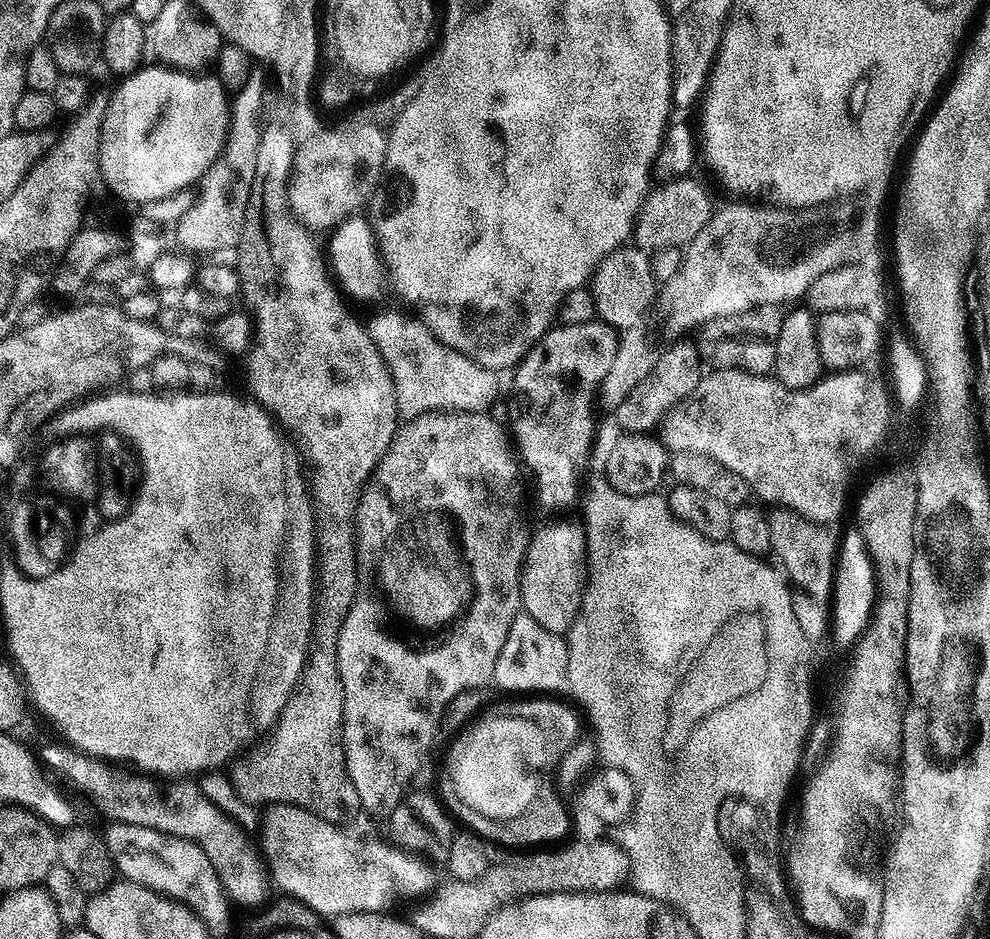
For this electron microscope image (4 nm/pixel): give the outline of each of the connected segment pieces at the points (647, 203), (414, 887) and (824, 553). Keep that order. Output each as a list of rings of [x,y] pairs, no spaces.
[[[689,174],[681,176],[678,180],[665,180],[657,183],[649,191],[648,195],[644,197],[642,206],[636,215],[636,226],[634,229],[635,247],[645,250],[655,250],[658,248],[683,249],[694,238],[694,234],[698,234],[698,230],[702,230],[702,226],[706,226],[706,222],[710,222],[714,211],[712,196],[708,193],[707,186],[702,181],[695,180],[694,177],[695,175]]]
[[[274,804],[267,812],[262,856],[271,883],[275,887],[277,884],[283,895],[306,902],[306,906],[318,910],[322,917],[335,918],[355,912],[388,912],[395,909],[392,907],[399,900],[416,900],[426,895],[436,884],[436,872],[432,869],[435,867],[425,857],[407,852],[392,843],[391,839],[384,837],[383,840],[376,832],[363,832],[355,828],[355,823],[326,822],[326,818],[318,818],[318,814],[310,814],[310,810],[302,810],[293,804]]]
[[[776,510],[769,515],[771,555],[780,559],[783,575],[799,591],[824,602],[829,599],[833,588],[834,561],[837,558],[838,540],[832,537],[823,524],[814,524],[796,512]]]

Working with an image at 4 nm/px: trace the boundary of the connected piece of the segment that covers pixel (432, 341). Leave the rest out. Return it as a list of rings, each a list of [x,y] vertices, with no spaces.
[[[388,312],[378,315],[366,327],[374,346],[378,346],[378,354],[382,354],[390,370],[396,391],[396,411],[405,421],[427,412],[482,412],[491,409],[491,404],[500,392],[500,380],[496,377],[499,375],[493,369],[466,358],[466,354],[446,346],[424,325],[423,320],[412,314],[403,316],[400,312]]]

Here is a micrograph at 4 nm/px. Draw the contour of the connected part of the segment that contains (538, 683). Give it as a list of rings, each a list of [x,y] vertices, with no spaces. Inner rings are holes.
[[[521,614],[510,622],[510,634],[498,650],[491,683],[505,688],[508,694],[556,694],[565,687],[568,679],[568,641],[561,633],[538,626],[534,618]]]

